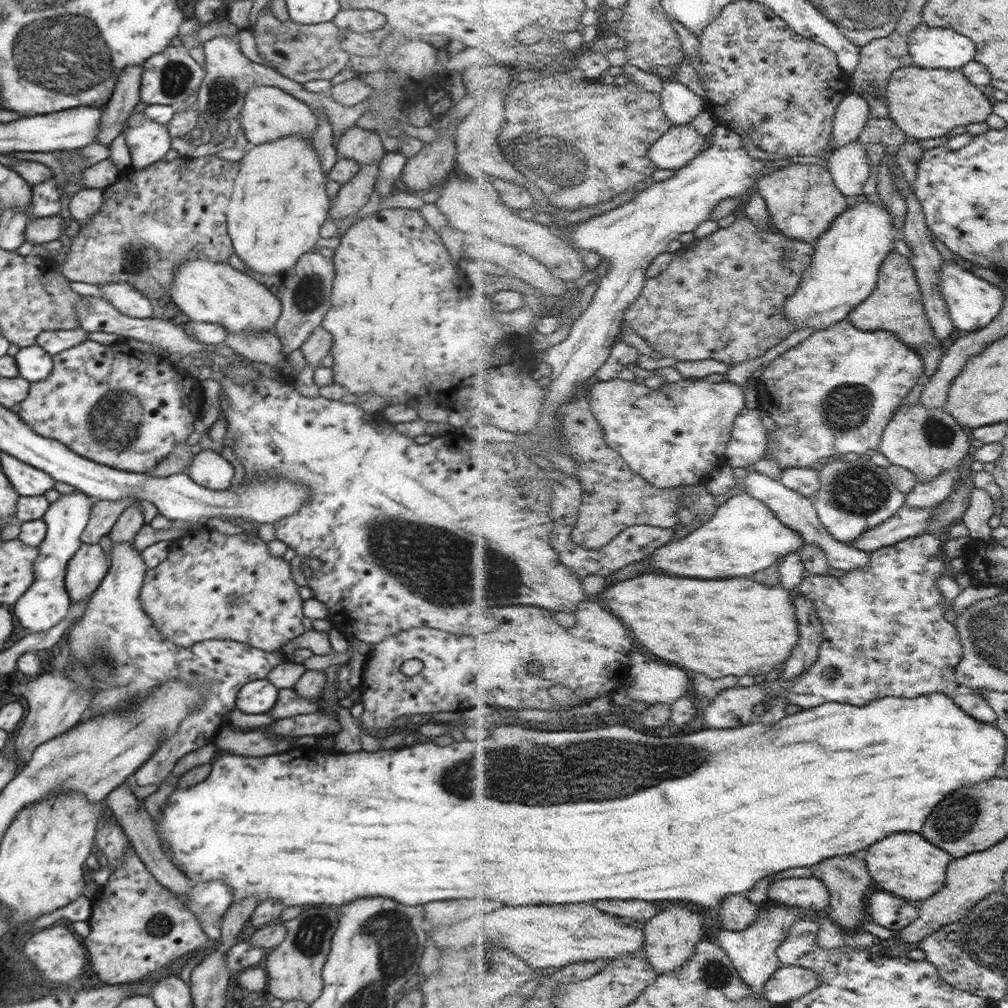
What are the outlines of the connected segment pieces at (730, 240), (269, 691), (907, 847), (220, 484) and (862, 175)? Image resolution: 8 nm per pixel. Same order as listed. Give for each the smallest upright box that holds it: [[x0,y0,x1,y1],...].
[[625,211,816,367],[235,678,278,714],[865,832,954,901],[187,448,234,490],[828,141,873,196]]

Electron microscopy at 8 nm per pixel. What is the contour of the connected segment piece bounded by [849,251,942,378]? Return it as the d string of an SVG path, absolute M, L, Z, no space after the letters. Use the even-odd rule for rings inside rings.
M893 251L882 266L878 289L861 307L856 307L849 319L858 328L867 331L890 330L897 333L912 348L917 349L926 362L926 378L937 375L940 370L942 348L938 344L937 335L933 331L927 314L924 314L924 298L918 284L917 269L913 259Z

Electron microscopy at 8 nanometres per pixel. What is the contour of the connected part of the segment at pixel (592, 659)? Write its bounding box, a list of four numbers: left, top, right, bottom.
[358,598,636,731]

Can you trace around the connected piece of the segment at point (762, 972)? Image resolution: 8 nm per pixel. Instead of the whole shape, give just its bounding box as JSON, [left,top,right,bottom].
[719,907,805,997]

